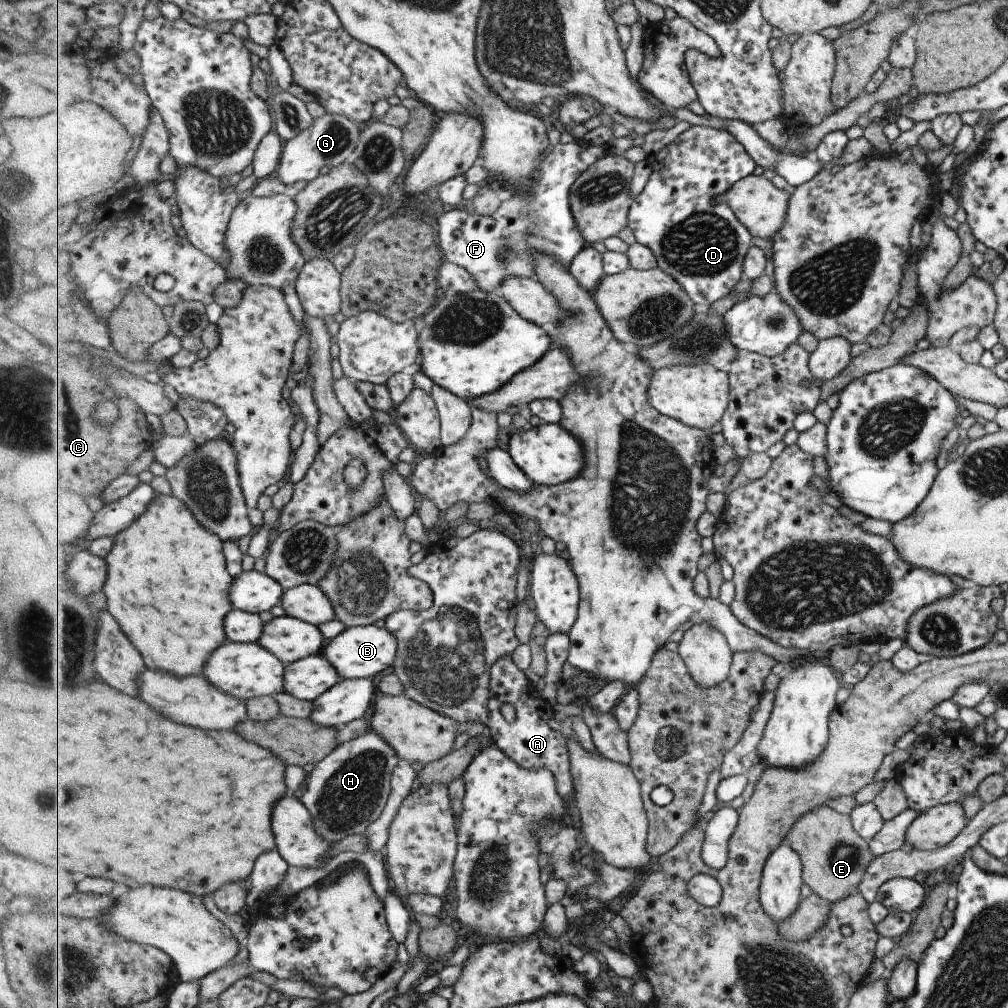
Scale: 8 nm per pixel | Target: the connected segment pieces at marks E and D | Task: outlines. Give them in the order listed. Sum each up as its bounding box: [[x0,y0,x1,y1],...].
[[787,805,875,904],[630,125,755,309]]

